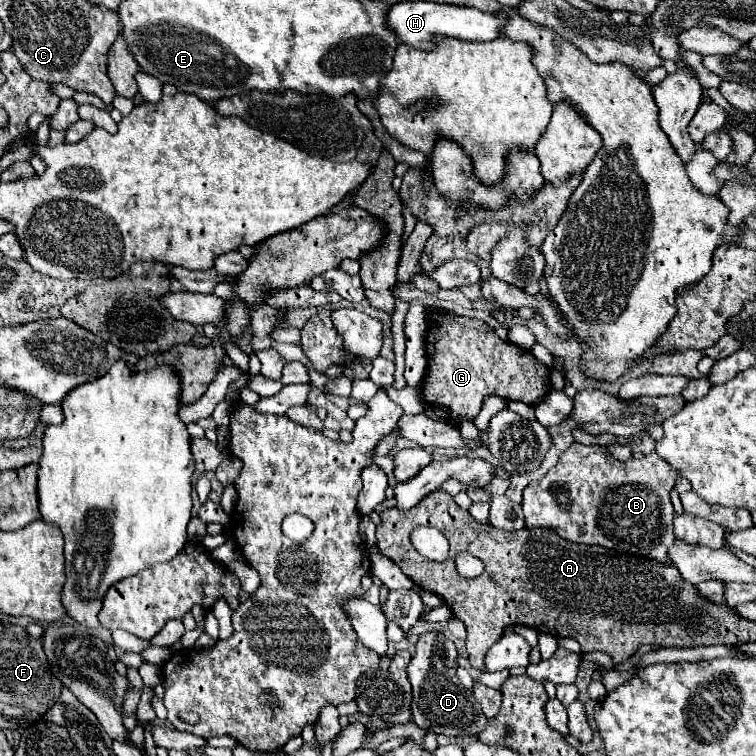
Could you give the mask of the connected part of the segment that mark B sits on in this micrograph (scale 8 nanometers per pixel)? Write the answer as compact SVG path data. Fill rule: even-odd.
M572 444L558 460L558 464L540 480L524 488L522 510L526 518L526 528L550 528L560 538L578 544L596 544L610 550L628 550L634 556L646 556L658 564L672 564L668 548L674 544L674 508L670 502L672 486L678 478L676 470L670 470L662 458L654 452L638 460L620 462L610 458L602 446Z

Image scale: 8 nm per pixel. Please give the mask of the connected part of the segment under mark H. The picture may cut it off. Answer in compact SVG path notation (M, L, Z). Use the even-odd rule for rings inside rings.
M406 1L388 8L386 28L392 30L402 44L408 44L418 50L434 50L434 40L438 36L458 40L494 40L500 36L504 20L504 14L486 14L464 6L438 6L430 1Z

